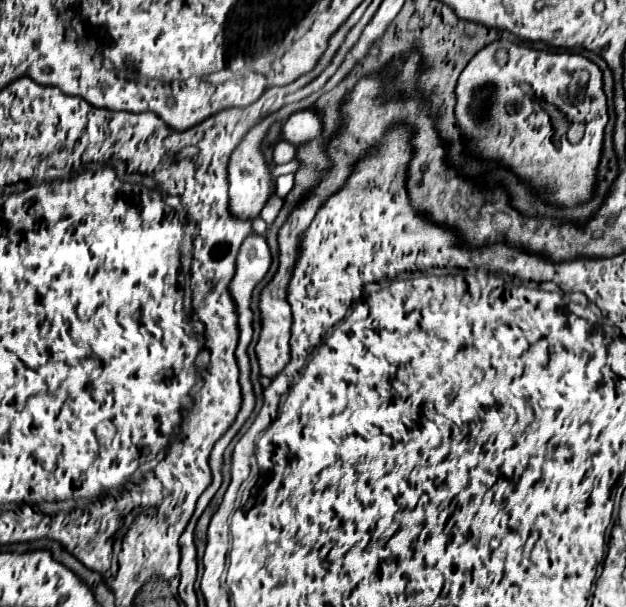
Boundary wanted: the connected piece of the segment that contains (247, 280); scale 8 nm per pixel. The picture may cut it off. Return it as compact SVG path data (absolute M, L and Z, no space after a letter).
M244 242L238 256L236 276L232 278L232 296L240 304L240 340L252 340L254 312L250 308L252 292L272 266L272 254L266 242Z

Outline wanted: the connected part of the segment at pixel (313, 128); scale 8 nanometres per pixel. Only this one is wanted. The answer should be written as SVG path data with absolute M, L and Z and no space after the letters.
M314 108L298 110L294 112L282 126L282 138L288 140L294 146L318 140L324 130L322 114L316 112Z

